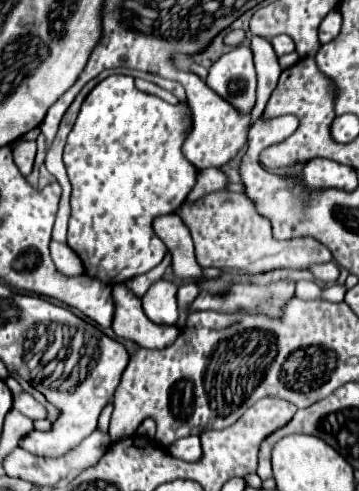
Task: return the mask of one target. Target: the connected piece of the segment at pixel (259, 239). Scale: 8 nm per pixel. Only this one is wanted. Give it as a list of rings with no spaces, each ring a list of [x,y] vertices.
[[[213,191],[209,193],[209,203],[183,203],[175,211],[181,221],[189,227],[193,243],[195,243],[195,257],[201,267],[237,267],[247,269],[251,273],[265,273],[273,269],[307,269],[315,263],[331,261],[331,251],[313,237],[295,237],[287,241],[273,241],[271,237],[271,223],[259,215],[255,215],[253,205],[245,199],[243,193],[229,193],[229,191]]]

